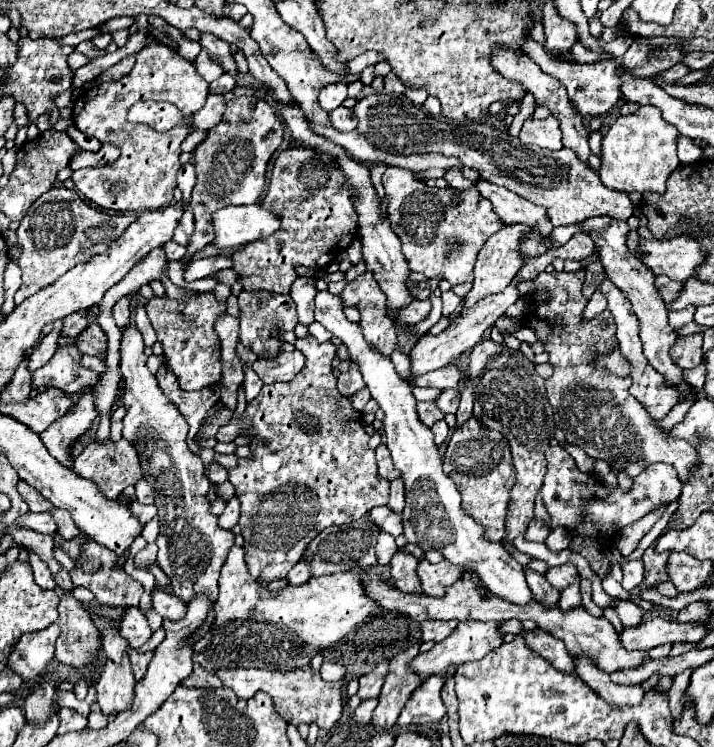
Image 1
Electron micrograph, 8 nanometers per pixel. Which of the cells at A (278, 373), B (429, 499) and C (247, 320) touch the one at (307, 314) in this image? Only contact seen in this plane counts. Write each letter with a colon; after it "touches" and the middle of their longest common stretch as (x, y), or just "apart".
A: apart
B: touches (314, 306)
C: touches (295, 307)

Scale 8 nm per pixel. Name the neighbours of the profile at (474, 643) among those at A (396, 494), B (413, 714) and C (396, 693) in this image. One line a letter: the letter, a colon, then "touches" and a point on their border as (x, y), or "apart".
A: apart
B: touches (433, 676)
C: touches (414, 669)

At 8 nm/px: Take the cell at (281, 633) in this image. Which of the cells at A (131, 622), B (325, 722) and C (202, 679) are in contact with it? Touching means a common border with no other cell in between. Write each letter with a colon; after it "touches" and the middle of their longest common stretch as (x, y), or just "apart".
A: apart
B: touches (263, 668)
C: touches (203, 668)

